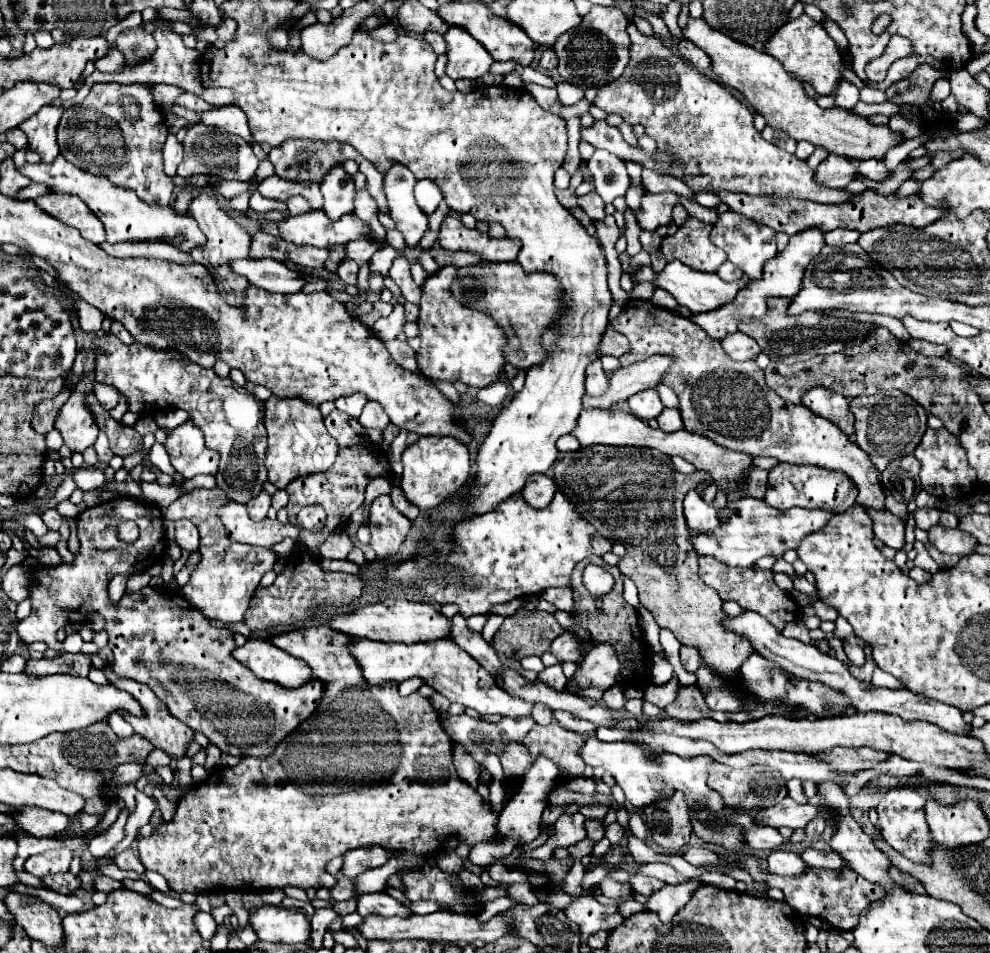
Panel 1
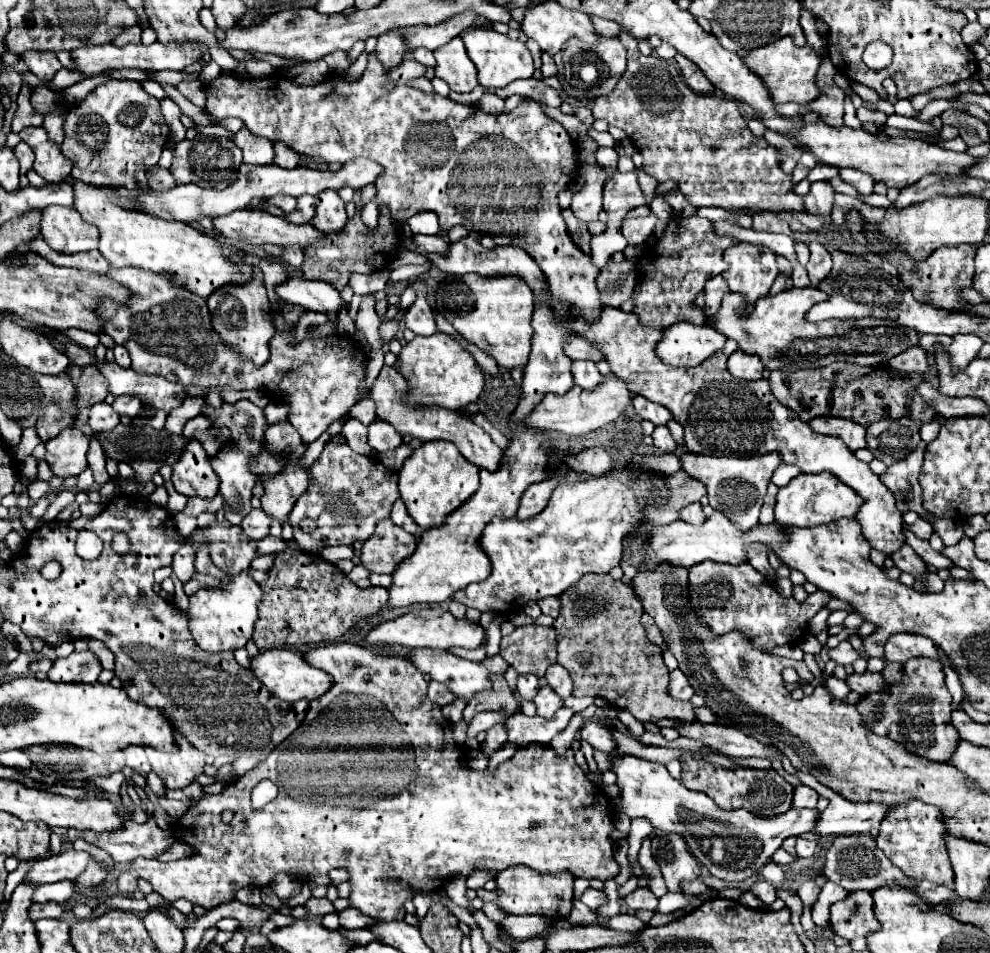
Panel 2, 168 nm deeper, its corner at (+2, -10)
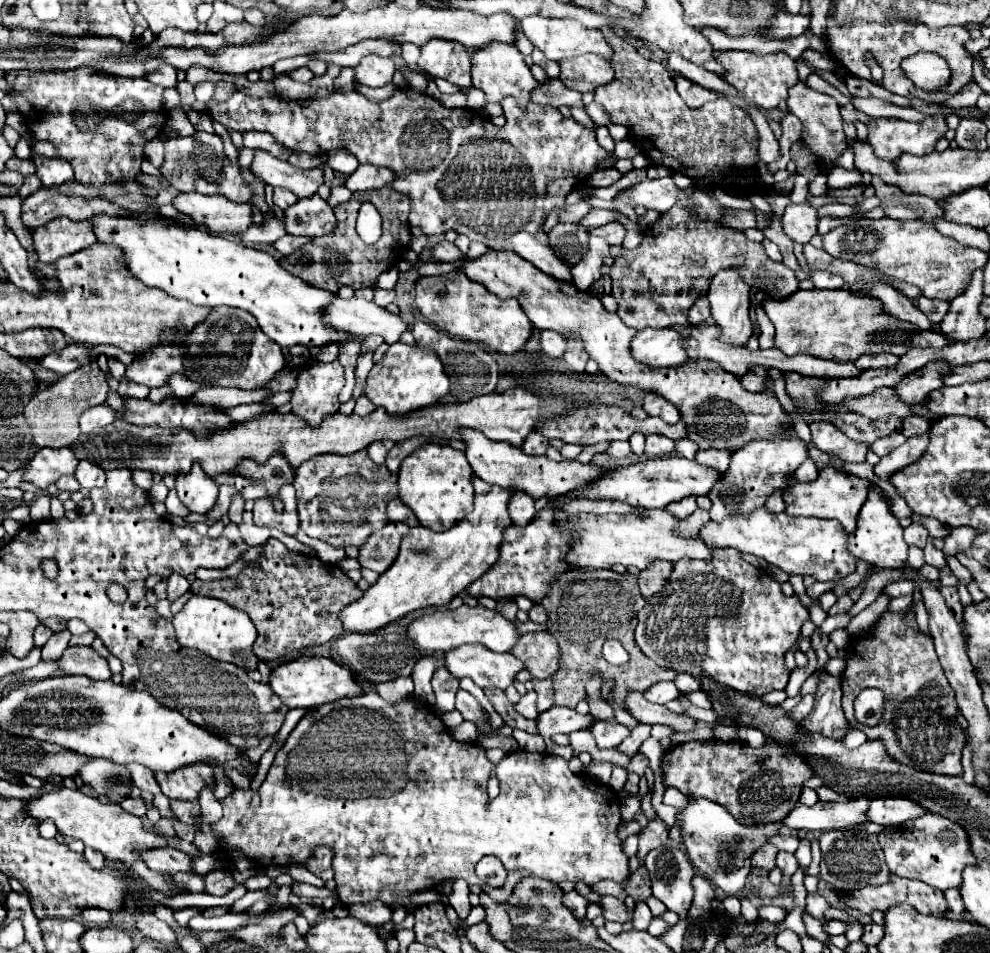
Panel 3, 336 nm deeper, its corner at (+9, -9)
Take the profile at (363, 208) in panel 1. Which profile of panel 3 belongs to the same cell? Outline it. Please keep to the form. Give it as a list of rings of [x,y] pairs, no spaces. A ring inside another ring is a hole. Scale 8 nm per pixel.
[[[332,186],[332,190],[330,190],[330,198],[328,198],[328,204],[330,206],[338,206],[342,204],[342,202],[348,201],[352,196],[352,192],[348,190],[345,186],[340,186],[340,188],[336,188],[336,186]]]

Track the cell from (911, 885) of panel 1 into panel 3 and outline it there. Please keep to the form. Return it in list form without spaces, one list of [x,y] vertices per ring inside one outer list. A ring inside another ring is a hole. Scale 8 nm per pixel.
[[[958,888],[946,890],[944,894],[946,894],[946,902],[948,902],[950,910],[954,912],[954,916],[956,916],[956,918],[962,918],[962,916],[964,916],[964,912],[966,912],[966,908],[964,908],[964,902],[962,902],[962,898],[960,898]]]

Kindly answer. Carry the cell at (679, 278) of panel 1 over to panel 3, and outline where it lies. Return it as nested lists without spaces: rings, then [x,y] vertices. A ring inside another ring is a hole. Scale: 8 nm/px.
[[[822,288],[798,290],[784,300],[766,298],[764,310],[776,328],[774,346],[786,356],[810,354],[834,362],[854,362],[866,352],[892,352],[902,356],[906,350],[916,346],[942,348],[948,344],[948,338],[940,330],[920,330],[910,322],[902,322],[886,314],[878,298],[864,292]]]

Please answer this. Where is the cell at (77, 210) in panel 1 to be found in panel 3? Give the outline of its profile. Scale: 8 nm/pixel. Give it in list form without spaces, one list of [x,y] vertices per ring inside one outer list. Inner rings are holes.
[[[54,218],[34,230],[34,250],[40,262],[56,262],[62,256],[76,254],[96,242],[88,220],[76,222],[70,218]]]

